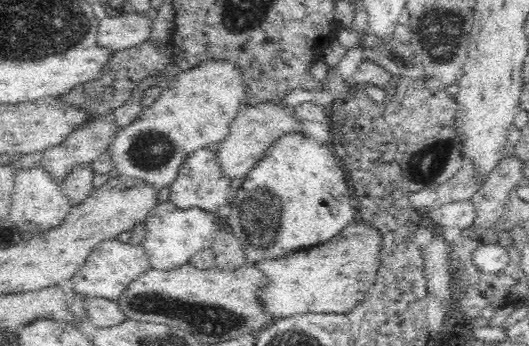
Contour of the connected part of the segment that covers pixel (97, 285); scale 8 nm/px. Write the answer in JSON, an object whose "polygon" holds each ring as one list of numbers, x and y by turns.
{"polygon":[[126,238,104,239,88,255,86,263,72,277,72,290,78,294,112,301,120,298,134,279,152,269,142,245,130,245]]}

